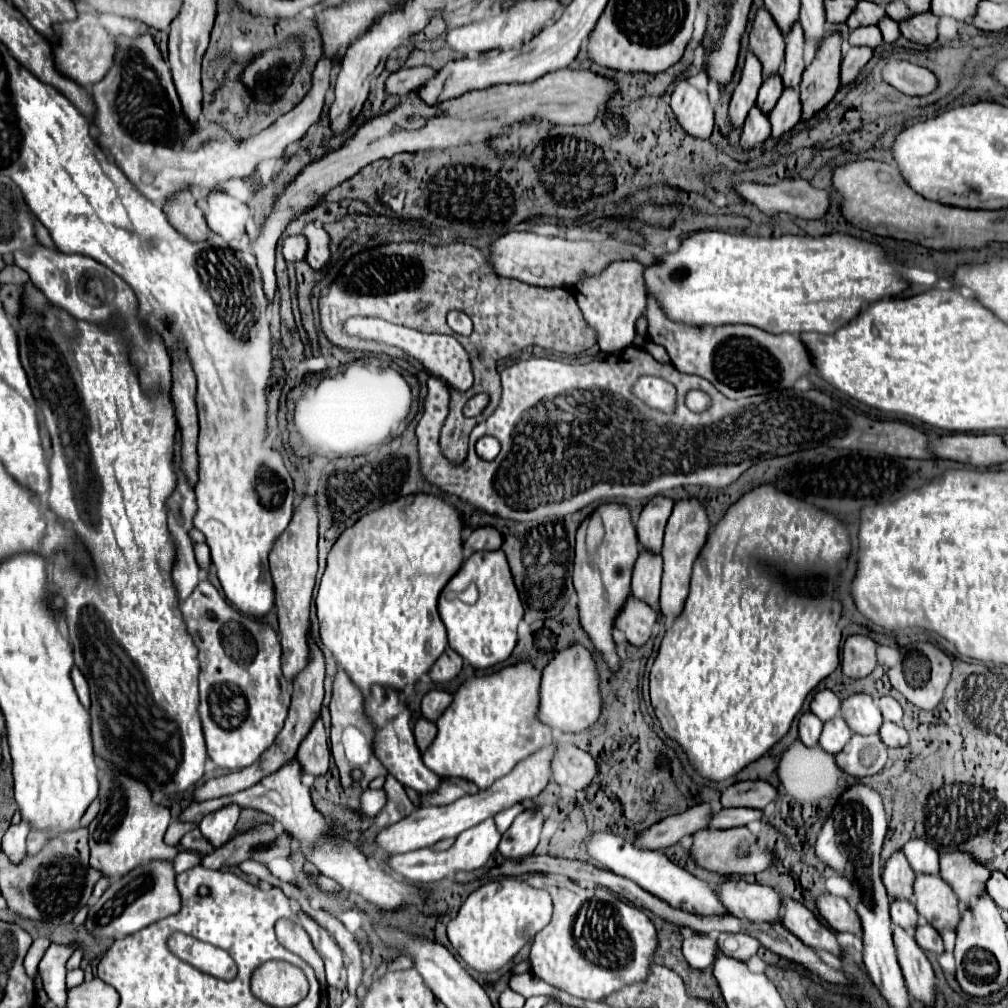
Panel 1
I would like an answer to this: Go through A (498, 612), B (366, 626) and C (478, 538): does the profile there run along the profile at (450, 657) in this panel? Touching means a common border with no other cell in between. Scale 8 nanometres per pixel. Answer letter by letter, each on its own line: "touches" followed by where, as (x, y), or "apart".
A: touches (458, 654)
B: touches (435, 661)
C: apart

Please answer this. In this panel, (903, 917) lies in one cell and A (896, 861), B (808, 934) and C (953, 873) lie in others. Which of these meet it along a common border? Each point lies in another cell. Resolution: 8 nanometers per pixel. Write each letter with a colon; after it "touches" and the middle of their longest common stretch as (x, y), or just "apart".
A: touches (903, 898)
B: apart
C: apart

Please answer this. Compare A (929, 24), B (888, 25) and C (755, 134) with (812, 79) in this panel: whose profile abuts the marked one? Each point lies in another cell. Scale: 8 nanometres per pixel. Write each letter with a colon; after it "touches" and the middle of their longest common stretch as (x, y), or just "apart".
A: apart
B: apart
C: apart

